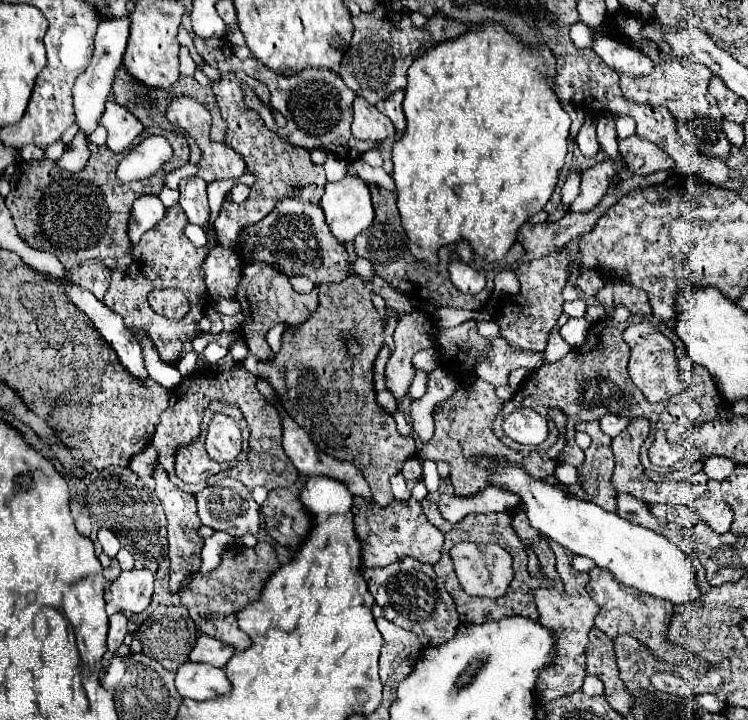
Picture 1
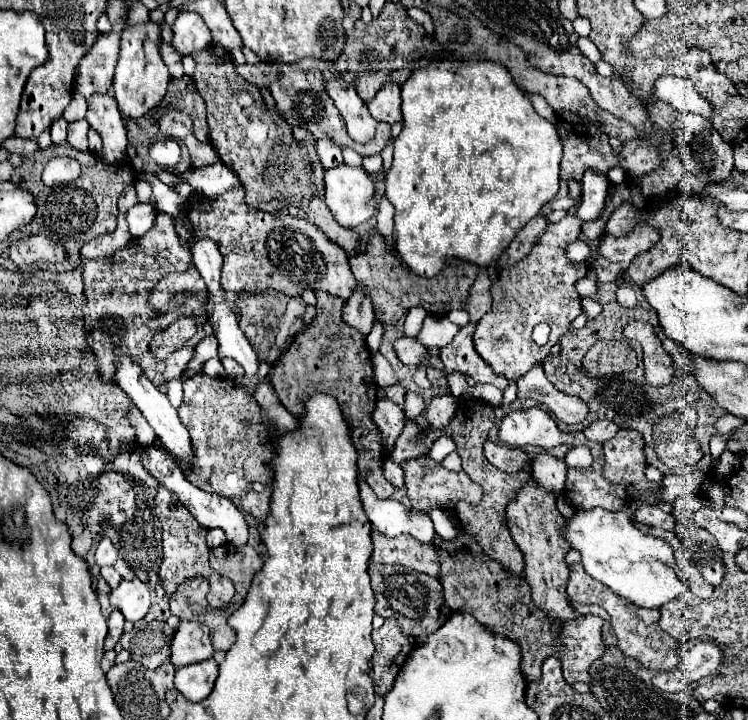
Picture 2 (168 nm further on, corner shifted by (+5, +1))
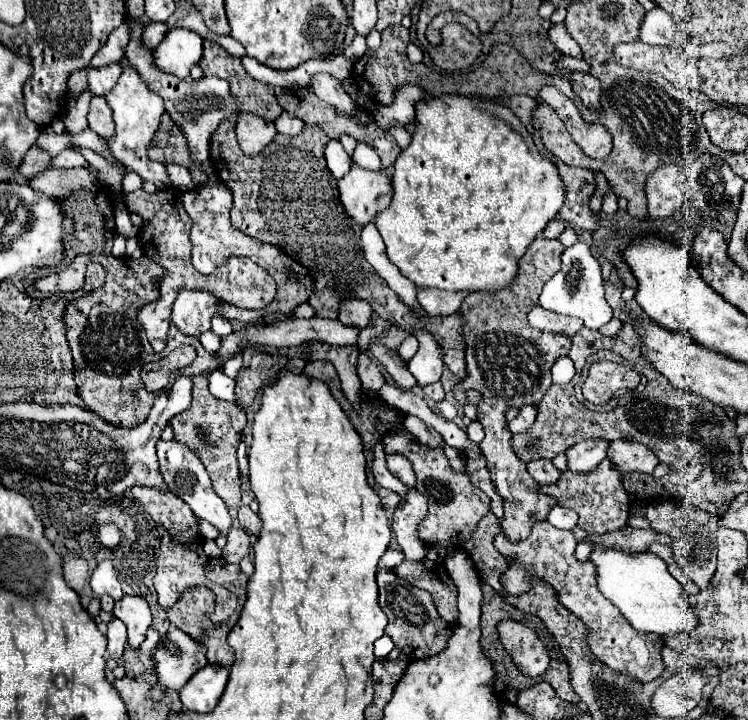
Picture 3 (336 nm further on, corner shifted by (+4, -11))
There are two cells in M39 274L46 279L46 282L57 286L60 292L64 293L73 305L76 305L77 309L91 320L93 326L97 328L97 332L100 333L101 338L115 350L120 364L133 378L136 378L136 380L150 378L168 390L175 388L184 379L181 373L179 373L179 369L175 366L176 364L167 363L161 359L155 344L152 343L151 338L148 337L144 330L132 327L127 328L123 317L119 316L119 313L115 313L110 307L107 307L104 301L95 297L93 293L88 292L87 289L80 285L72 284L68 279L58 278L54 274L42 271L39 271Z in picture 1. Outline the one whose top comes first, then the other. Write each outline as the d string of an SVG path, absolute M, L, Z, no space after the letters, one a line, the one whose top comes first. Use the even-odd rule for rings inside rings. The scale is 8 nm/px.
M39 271L40 276L46 279L46 282L53 283L57 286L60 292L64 293L68 299L76 305L77 309L81 313L84 313L88 319L91 320L93 326L97 328L97 332L107 344L109 344L112 349L115 350L119 357L119 362L123 365L123 368L127 370L128 374L131 374L136 380L146 380L148 379L148 373L145 370L141 346L139 342L133 338L133 335L128 331L127 326L123 320L123 317L119 316L119 313L115 313L113 309L107 307L104 301L95 297L93 293L88 292L87 289L81 287L80 285L72 284L68 279L62 279L54 276L54 274L45 273Z
M129 327L128 331L139 342L139 346L141 346L148 378L168 390L179 385L184 378L179 373L179 369L175 366L176 364L167 363L161 359L159 351L156 349L155 344L152 343L151 338L148 337L148 334L142 329L132 327Z

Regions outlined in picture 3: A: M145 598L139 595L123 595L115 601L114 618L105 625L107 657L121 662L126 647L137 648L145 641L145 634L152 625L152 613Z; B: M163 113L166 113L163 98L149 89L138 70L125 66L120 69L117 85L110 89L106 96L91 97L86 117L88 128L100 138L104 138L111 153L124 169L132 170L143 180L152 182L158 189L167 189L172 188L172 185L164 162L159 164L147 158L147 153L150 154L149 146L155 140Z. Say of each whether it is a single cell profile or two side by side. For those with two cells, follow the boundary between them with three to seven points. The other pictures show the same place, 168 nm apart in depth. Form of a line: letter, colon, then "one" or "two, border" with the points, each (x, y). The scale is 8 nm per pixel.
A: two, border (115, 617), (124, 624), (127, 645)
B: two, border (104, 96), (106, 104), (112, 112), (115, 131), (115, 135), (106, 141)

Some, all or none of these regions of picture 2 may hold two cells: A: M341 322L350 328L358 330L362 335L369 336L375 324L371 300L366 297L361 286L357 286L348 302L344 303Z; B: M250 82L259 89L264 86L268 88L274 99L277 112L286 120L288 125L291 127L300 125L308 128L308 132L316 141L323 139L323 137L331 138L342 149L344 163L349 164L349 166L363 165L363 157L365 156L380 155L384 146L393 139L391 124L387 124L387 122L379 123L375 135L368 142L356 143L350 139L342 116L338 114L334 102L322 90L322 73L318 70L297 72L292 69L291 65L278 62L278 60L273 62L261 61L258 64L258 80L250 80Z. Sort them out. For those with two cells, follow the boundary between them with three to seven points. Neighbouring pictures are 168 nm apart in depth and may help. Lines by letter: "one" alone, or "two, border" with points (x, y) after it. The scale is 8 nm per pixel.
A: one
B: two, border (340, 148), (344, 146), (351, 147), (363, 156)

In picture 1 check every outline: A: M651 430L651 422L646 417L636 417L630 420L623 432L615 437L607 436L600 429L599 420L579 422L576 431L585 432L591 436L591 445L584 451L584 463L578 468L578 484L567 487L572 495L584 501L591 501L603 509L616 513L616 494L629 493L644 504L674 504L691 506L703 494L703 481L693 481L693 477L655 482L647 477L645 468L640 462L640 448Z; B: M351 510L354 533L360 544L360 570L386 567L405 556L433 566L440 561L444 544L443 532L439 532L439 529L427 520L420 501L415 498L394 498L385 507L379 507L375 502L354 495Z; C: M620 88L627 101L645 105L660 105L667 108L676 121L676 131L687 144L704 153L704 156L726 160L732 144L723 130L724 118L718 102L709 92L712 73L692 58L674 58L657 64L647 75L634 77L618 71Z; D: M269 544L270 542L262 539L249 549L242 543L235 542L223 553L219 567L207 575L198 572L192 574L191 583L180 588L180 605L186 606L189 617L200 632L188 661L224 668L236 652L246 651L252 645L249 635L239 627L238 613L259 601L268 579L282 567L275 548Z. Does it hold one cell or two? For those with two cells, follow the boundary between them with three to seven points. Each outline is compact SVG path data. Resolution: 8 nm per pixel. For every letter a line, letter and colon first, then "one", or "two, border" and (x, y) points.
A: two, border (612, 438), (610, 449), (613, 456), (613, 470), (610, 476), (610, 483), (616, 493)
B: one
C: one
D: two, border (200, 634), (204, 633), (214, 636), (230, 644), (236, 651)

